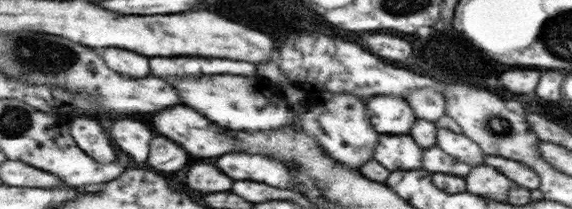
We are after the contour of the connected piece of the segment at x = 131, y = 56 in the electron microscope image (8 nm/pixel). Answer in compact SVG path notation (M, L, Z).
M107 48L105 50L105 64L115 72L133 78L145 78L149 76L149 58L143 54L135 54L129 50L119 48Z

